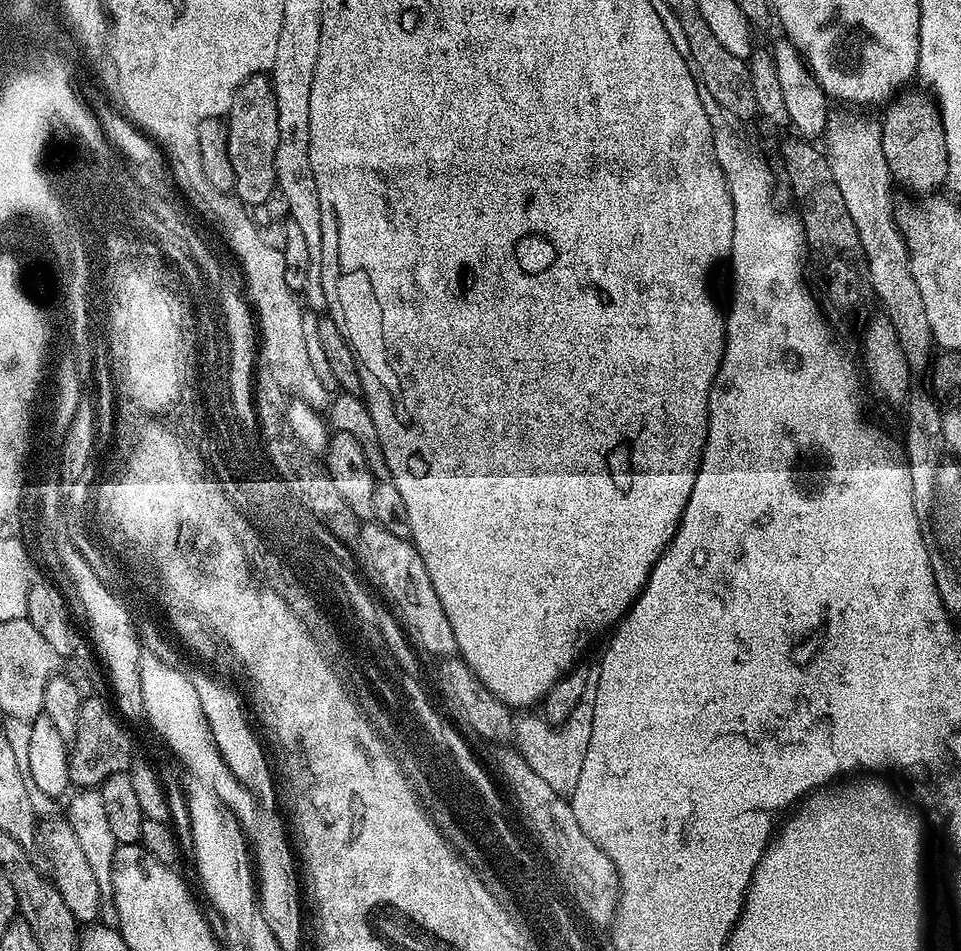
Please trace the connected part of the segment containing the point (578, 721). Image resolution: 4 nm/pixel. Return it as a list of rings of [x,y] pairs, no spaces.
[[[586,698],[559,728],[555,728],[540,716],[517,717],[513,721],[512,742],[515,742],[522,756],[521,761],[530,766],[540,778],[545,779],[559,796],[569,797],[578,784],[579,775],[582,774],[583,759],[590,744],[593,714],[594,704],[591,699]]]

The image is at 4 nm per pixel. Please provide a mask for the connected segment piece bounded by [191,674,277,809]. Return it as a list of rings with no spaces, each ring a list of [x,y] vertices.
[[[207,674],[199,675],[193,675],[191,682],[194,690],[198,690],[199,705],[202,706],[203,716],[207,720],[207,725],[210,726],[211,736],[215,740],[215,745],[218,746],[219,753],[222,754],[223,760],[240,784],[246,786],[260,807],[269,809],[277,796],[272,766],[265,747],[263,750],[257,736],[248,726],[247,713],[244,711],[240,697],[229,685],[221,684],[219,680]]]

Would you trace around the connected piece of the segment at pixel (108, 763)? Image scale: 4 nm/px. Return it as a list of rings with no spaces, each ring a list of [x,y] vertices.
[[[85,695],[81,699],[76,732],[70,738],[68,753],[68,779],[77,789],[96,788],[106,778],[110,778],[110,774],[128,772],[134,763],[132,740],[124,733],[125,725],[109,708],[100,696]]]

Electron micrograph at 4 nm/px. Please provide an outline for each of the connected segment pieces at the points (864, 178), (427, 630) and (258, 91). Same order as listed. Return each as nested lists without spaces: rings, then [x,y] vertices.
[[[833,111],[824,127],[822,151],[828,158],[834,182],[838,182],[838,190],[842,190],[850,218],[854,218],[858,238],[862,238],[872,295],[884,307],[883,315],[896,332],[896,342],[906,364],[916,372],[927,373],[934,360],[934,341],[918,282],[914,282],[910,270],[908,247],[896,226],[892,208],[894,179],[882,150],[882,123],[879,119],[867,120],[860,112]]]
[[[364,522],[360,525],[355,548],[365,574],[380,587],[397,622],[413,640],[411,643],[420,652],[429,652],[432,656],[440,656],[439,658],[451,657],[456,652],[456,639],[450,618],[446,618],[446,610],[442,610],[442,602],[438,602],[438,594],[434,594],[434,582],[430,582],[430,574],[426,574],[426,566],[411,539],[403,540],[398,538],[398,534],[390,534],[390,530],[386,530],[381,524]]]
[[[267,75],[246,78],[232,96],[232,105],[226,117],[228,149],[234,166],[236,197],[244,205],[264,204],[277,191],[274,170],[274,150],[278,150],[278,102],[274,98],[274,86]]]

